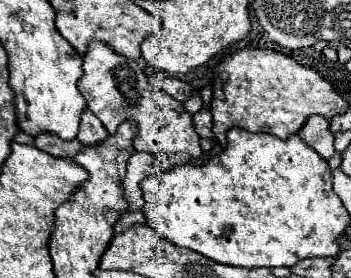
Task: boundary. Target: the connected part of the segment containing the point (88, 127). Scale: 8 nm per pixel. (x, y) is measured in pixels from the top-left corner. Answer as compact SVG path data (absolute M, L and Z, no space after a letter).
M85 112L81 116L81 128L79 128L79 134L77 134L77 140L81 144L99 144L107 138L107 130L105 126L99 122L99 118L93 114L93 112Z

